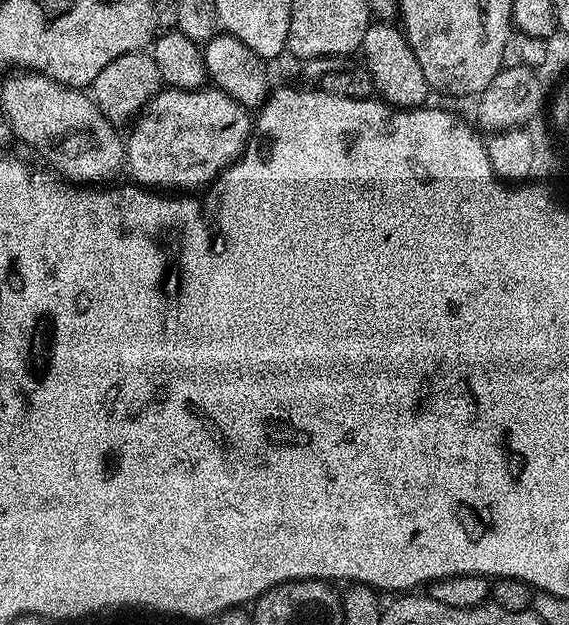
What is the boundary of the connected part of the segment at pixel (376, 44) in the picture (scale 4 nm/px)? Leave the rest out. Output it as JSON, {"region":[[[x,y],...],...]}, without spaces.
{"region":[[[373,21],[368,24],[366,37],[360,51],[364,60],[363,66],[370,73],[375,94],[393,109],[411,109],[425,106],[429,102],[430,88],[426,77],[422,77],[422,65],[410,49],[408,37],[399,26],[388,21]]]}

